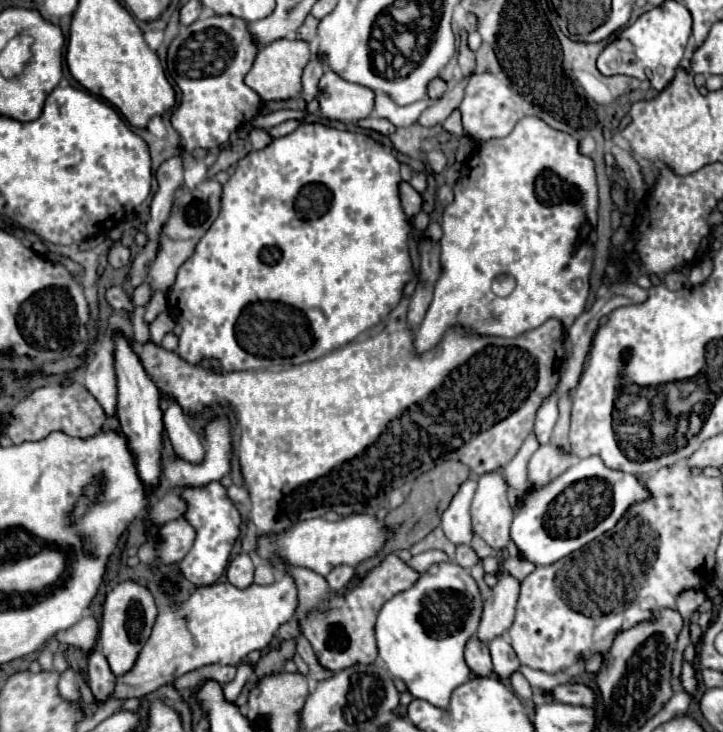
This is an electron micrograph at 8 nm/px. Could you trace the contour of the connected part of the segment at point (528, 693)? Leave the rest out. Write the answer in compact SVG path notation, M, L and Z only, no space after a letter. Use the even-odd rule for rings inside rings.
M515 671L515 673L509 677L509 681L511 681L511 687L513 687L515 695L517 695L519 699L523 699L529 709L533 709L533 707L535 707L535 701L533 701L533 691L531 691L529 681L527 681L519 671Z

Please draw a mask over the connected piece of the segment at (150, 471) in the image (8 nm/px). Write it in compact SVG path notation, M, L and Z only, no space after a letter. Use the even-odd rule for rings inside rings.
M123 333L113 335L115 343L115 373L117 373L117 417L121 431L129 439L129 447L137 461L139 477L145 485L155 487L161 477L161 449L163 449L163 411L159 407L159 389L147 375L139 355Z

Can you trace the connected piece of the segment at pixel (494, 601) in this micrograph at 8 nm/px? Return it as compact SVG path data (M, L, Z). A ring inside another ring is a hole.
M509 573L497 575L497 585L493 587L493 595L485 599L485 607L481 613L481 623L477 637L481 641L491 641L493 637L503 635L515 617L515 603L519 595L519 581Z

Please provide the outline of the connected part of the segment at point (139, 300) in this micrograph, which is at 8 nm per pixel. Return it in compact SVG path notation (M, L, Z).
M145 281L145 283L137 285L137 287L133 289L133 293L131 293L131 299L133 299L135 307L141 307L141 305L147 305L147 301L151 299L151 287L149 287L149 283Z

